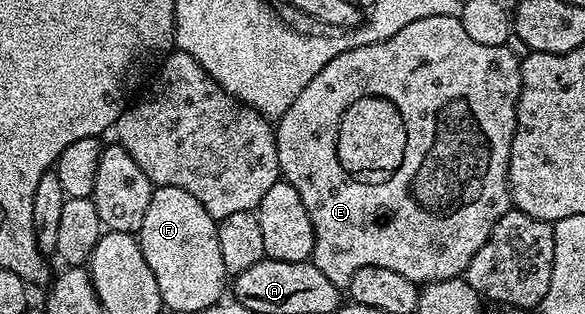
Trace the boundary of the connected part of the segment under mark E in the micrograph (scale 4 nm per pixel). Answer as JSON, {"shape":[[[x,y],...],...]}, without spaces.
{"shape":[[[430,16],[429,18],[421,18],[417,22],[409,22],[409,26],[401,26],[401,30],[397,30],[392,36],[386,36],[383,40],[373,42],[371,45],[358,46],[357,49],[346,50],[344,53],[338,54],[337,58],[333,58],[325,66],[321,66],[321,70],[311,81],[305,86],[305,90],[301,90],[301,94],[297,94],[297,98],[293,98],[293,106],[289,106],[289,110],[285,110],[285,114],[279,117],[274,125],[275,141],[277,142],[277,162],[282,179],[293,186],[293,190],[297,190],[297,194],[301,194],[301,202],[305,202],[305,210],[309,210],[309,222],[313,224],[313,234],[315,241],[313,242],[313,250],[311,251],[310,261],[317,266],[317,270],[321,270],[321,274],[325,274],[325,278],[329,278],[329,282],[345,286],[353,278],[353,274],[357,270],[361,270],[365,266],[388,266],[392,263],[391,255],[395,252],[395,244],[407,244],[407,264],[408,269],[411,268],[435,268],[434,275],[439,278],[459,278],[466,273],[469,262],[473,262],[473,254],[477,254],[477,250],[481,250],[481,246],[485,246],[485,242],[489,238],[489,234],[493,230],[493,226],[497,226],[497,222],[507,212],[512,211],[511,203],[511,187],[507,184],[507,171],[509,170],[509,154],[511,153],[511,143],[513,142],[513,134],[515,133],[515,119],[517,118],[517,102],[519,101],[519,91],[521,90],[521,63],[520,57],[514,56],[507,46],[485,46],[482,39],[473,37],[467,33],[467,28],[463,25],[464,21],[458,16]]]}

